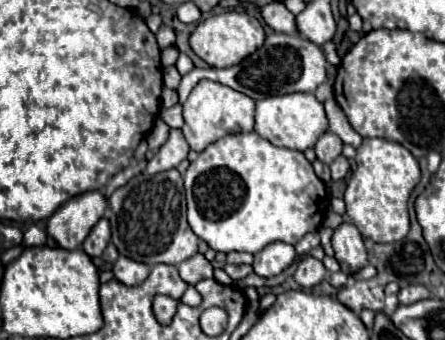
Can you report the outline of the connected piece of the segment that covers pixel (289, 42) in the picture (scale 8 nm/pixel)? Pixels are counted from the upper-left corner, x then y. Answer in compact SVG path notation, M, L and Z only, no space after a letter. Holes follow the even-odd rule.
M272 33L266 37L264 45L256 49L252 55L248 55L242 63L226 67L226 69L214 69L214 67L196 69L194 67L190 73L182 77L180 85L198 85L198 81L202 79L228 85L234 91L240 91L254 101L272 97L272 95L298 93L298 91L314 93L316 87L326 81L326 57L318 45L314 45L308 39L302 39L298 33ZM278 85L280 85L280 91L278 91Z

